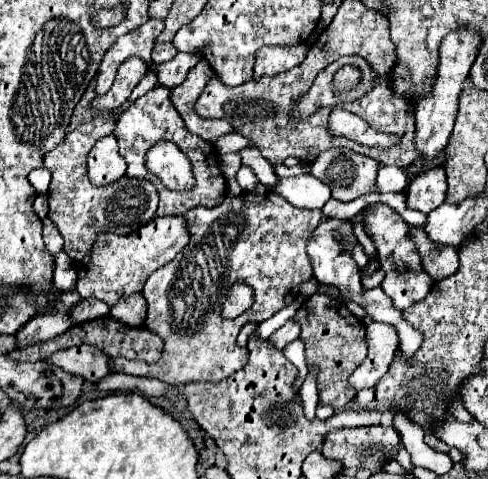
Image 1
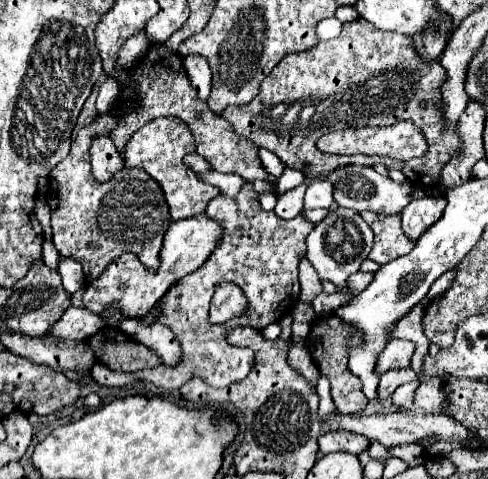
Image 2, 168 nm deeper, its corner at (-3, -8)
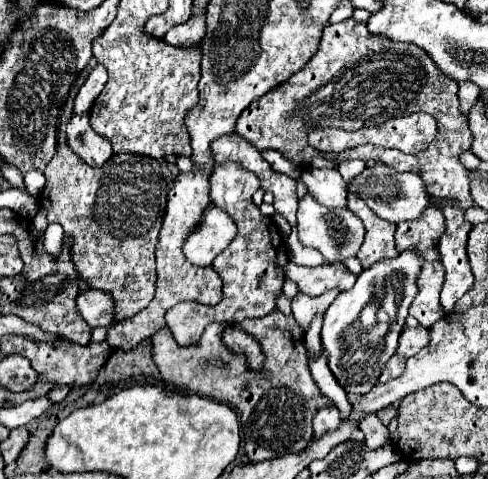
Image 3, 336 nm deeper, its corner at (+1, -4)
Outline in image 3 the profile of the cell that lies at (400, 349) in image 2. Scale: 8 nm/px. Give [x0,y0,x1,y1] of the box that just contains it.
[397,326,429,358]

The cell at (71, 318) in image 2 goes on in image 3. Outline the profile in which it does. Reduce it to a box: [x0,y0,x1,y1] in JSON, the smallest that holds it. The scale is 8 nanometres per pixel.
[77,288,115,328]

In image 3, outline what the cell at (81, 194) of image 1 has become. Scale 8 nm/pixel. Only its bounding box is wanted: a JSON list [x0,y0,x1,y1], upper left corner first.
[39,144,169,320]

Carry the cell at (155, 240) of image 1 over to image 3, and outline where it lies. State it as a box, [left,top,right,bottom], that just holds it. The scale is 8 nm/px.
[183,206,237,266]

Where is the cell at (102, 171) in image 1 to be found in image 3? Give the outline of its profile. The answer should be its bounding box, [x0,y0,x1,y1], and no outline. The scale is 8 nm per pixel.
[65,112,113,166]

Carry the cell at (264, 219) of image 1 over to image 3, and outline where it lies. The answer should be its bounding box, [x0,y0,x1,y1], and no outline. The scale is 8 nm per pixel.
[167,162,289,346]

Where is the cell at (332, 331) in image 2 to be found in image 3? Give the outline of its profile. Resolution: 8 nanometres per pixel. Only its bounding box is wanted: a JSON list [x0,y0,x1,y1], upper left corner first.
[359,416,389,450]

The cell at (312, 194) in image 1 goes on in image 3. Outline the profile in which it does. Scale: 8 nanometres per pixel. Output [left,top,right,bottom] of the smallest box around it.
[301,168,347,208]

